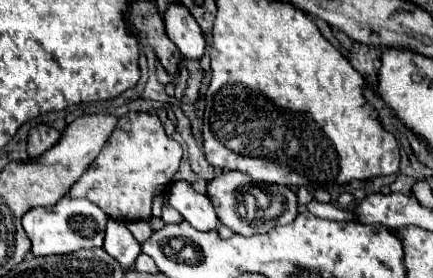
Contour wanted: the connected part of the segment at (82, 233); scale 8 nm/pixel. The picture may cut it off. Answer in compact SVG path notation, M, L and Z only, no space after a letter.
M62 197L60 203L52 207L38 207L30 209L22 217L22 225L32 241L32 255L46 257L46 255L68 255L80 249L92 249L102 247L104 241L104 229L106 229L106 213L98 209L92 201L86 199L72 199Z

